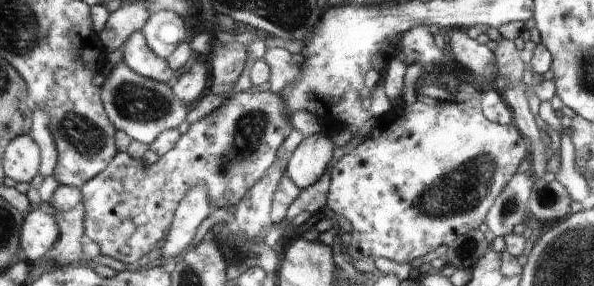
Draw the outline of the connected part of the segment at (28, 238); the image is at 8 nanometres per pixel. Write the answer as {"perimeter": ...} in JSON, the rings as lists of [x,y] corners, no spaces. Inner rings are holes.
{"perimeter":[[[43,208],[28,211],[23,217],[24,225],[20,233],[23,258],[37,261],[55,245],[60,237],[60,228],[51,213],[43,213]]]}

